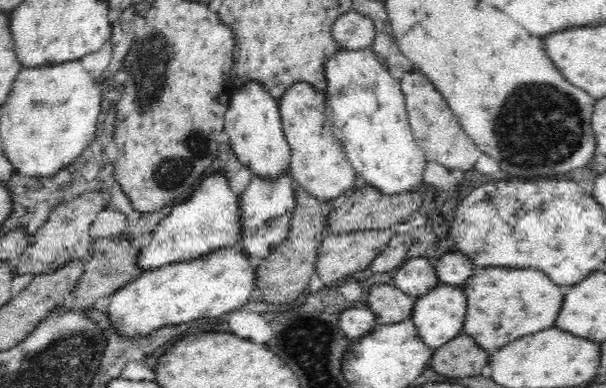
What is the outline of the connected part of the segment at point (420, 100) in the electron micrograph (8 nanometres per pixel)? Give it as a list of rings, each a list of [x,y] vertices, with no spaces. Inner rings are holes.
[[[407,73],[401,79],[401,87],[407,101],[406,111],[408,121],[413,130],[417,143],[423,147],[423,152],[429,162],[437,162],[450,170],[473,170],[475,162],[483,155],[477,148],[477,144],[469,139],[458,118],[452,113],[441,93],[429,83],[429,79],[421,73]]]

